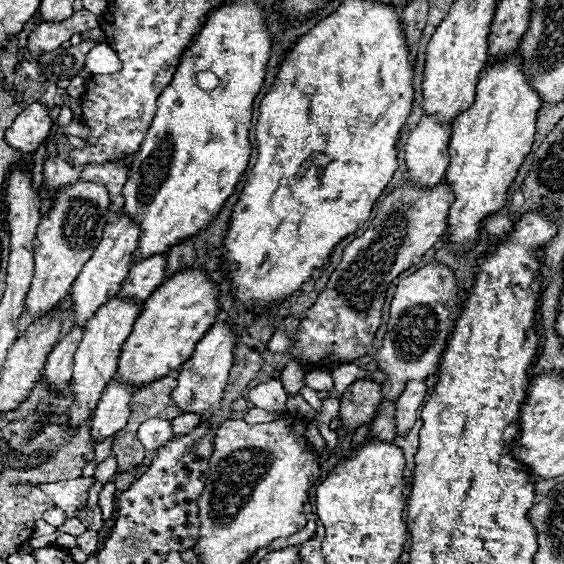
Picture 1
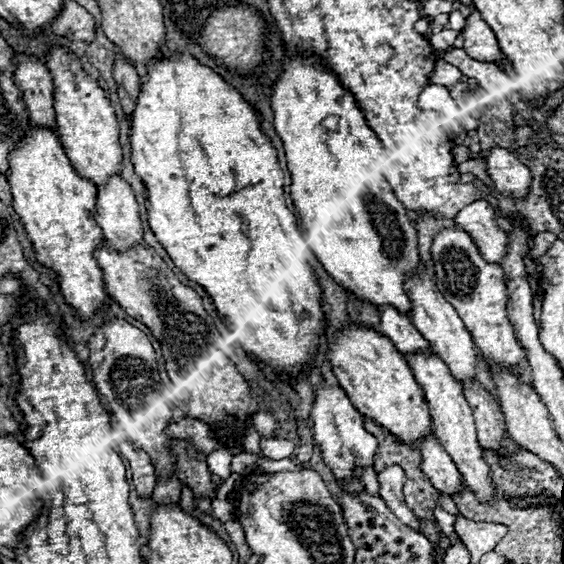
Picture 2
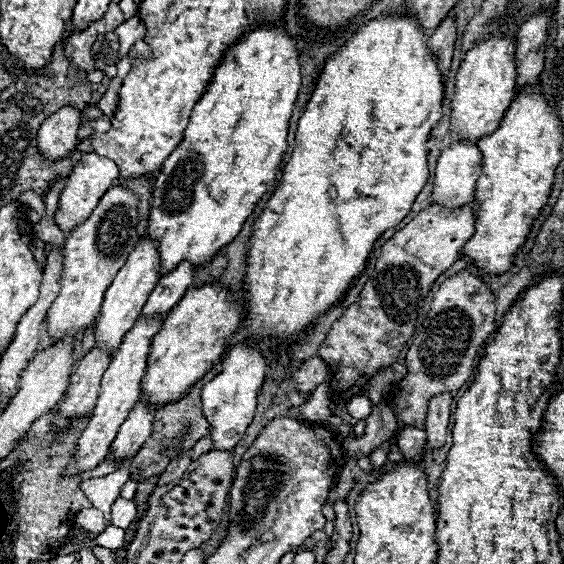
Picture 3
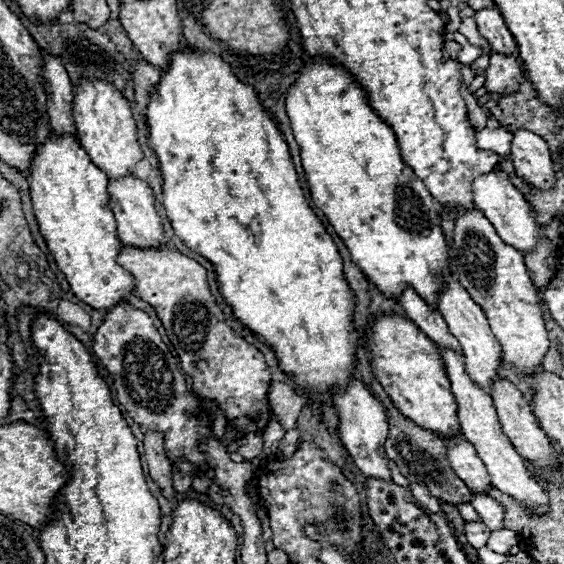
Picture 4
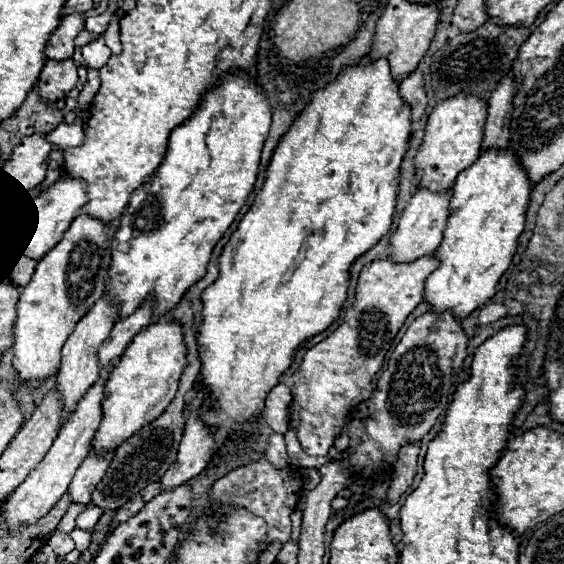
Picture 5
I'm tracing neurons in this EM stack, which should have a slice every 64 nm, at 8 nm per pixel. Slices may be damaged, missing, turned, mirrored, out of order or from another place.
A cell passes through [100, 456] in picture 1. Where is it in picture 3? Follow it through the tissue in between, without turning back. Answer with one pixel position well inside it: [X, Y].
[103, 492]

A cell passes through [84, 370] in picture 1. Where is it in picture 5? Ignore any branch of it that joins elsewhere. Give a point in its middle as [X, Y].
[51, 479]

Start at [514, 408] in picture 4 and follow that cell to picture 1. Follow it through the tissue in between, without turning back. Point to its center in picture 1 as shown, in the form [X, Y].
[58, 372]

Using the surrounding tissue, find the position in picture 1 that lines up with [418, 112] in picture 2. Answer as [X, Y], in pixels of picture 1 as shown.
[120, 73]

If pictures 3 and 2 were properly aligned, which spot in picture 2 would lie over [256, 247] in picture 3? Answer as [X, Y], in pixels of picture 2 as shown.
[319, 299]

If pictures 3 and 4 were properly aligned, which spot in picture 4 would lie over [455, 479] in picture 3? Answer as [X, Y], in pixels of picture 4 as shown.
[139, 506]

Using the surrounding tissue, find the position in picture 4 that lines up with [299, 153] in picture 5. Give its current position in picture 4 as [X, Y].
[264, 153]

